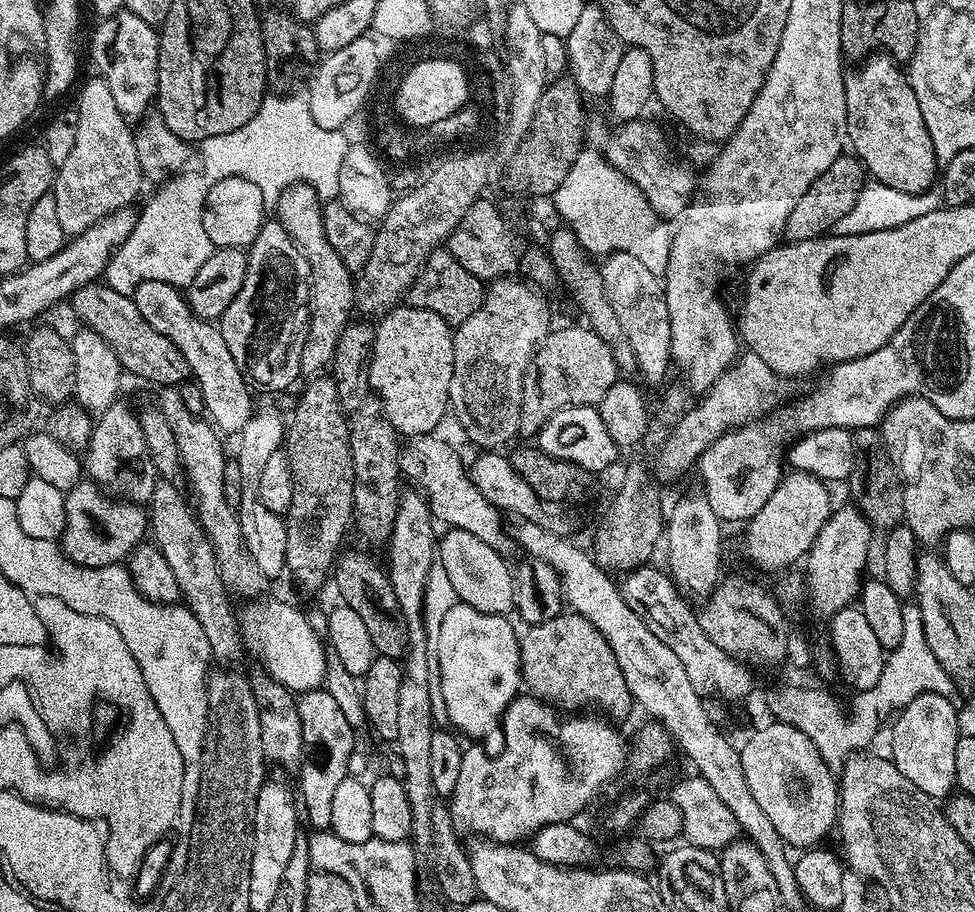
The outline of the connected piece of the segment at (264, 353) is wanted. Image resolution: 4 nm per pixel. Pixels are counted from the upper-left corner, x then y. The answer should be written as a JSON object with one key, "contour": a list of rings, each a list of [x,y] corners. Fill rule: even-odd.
{"contour":[[[275,218],[265,219],[258,238],[247,249],[248,269],[242,288],[237,297],[230,302],[218,319],[218,327],[226,346],[223,351],[228,359],[233,360],[245,377],[253,385],[261,384],[264,388],[288,388],[302,376],[302,346],[308,333],[308,294],[310,277],[308,263],[299,248],[292,243],[280,221]]]}

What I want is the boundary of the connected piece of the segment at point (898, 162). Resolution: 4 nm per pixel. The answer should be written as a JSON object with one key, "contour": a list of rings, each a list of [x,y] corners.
{"contour":[[[887,54],[869,55],[863,63],[853,68],[856,69],[853,72],[851,69],[844,78],[847,143],[851,151],[860,159],[865,173],[875,183],[894,186],[894,190],[902,190],[906,194],[929,191],[932,183],[938,180],[938,161],[932,145],[932,132],[926,130],[922,110],[918,110],[918,98],[910,86],[905,69]]]}

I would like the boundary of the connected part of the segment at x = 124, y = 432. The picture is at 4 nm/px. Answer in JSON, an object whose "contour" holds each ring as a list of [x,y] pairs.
{"contour":[[[115,402],[92,425],[92,441],[82,456],[87,479],[100,486],[105,493],[121,501],[144,506],[154,493],[158,473],[146,450],[146,434],[142,434],[139,415],[128,404]]]}

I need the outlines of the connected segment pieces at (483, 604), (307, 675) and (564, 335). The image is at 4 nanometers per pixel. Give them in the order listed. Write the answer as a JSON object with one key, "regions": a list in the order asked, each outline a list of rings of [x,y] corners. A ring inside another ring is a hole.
{"regions":[[[[449,527],[444,533],[446,533],[445,536],[443,534],[438,544],[438,564],[446,571],[457,599],[476,610],[482,610],[483,613],[507,615],[515,607],[515,577],[511,566],[509,568],[503,559],[503,553],[464,529]]],[[[284,600],[248,602],[239,615],[238,623],[245,641],[256,644],[269,676],[279,684],[285,684],[293,694],[309,692],[321,687],[326,674],[326,644],[308,621],[307,615],[299,612]]],[[[558,328],[549,331],[548,339],[541,344],[528,368],[524,382],[524,401],[520,407],[520,436],[524,438],[535,437],[552,415],[568,407],[599,406],[602,398],[606,398],[606,390],[610,390],[610,386],[614,386],[618,379],[618,369],[610,346],[602,342],[602,338],[598,338],[598,334],[594,334],[591,328]]]]}

